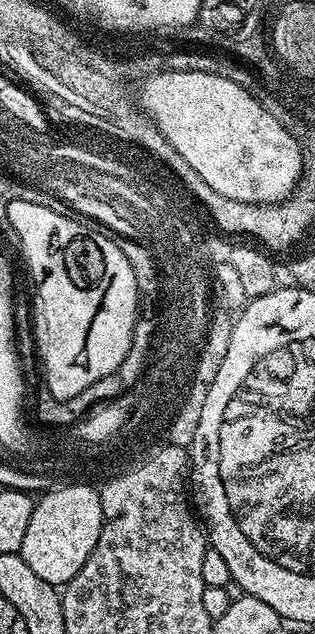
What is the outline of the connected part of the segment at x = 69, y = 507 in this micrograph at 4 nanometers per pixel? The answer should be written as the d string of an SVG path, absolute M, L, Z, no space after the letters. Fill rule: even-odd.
M86 484L55 486L43 491L34 501L32 518L24 533L22 557L44 582L64 586L88 562L102 529L102 496L99 489Z

